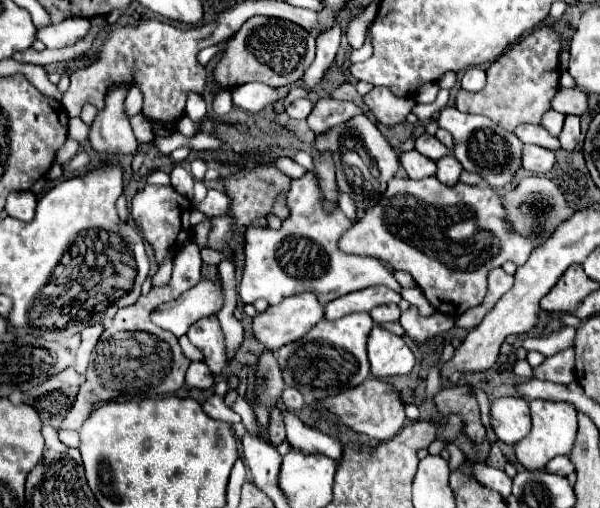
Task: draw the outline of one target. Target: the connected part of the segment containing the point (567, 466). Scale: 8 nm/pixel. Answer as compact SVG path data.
M554 457L554 459L546 465L546 471L548 471L548 473L562 475L562 477L568 477L570 473L576 471L576 467L574 467L574 463L572 463L568 457Z

